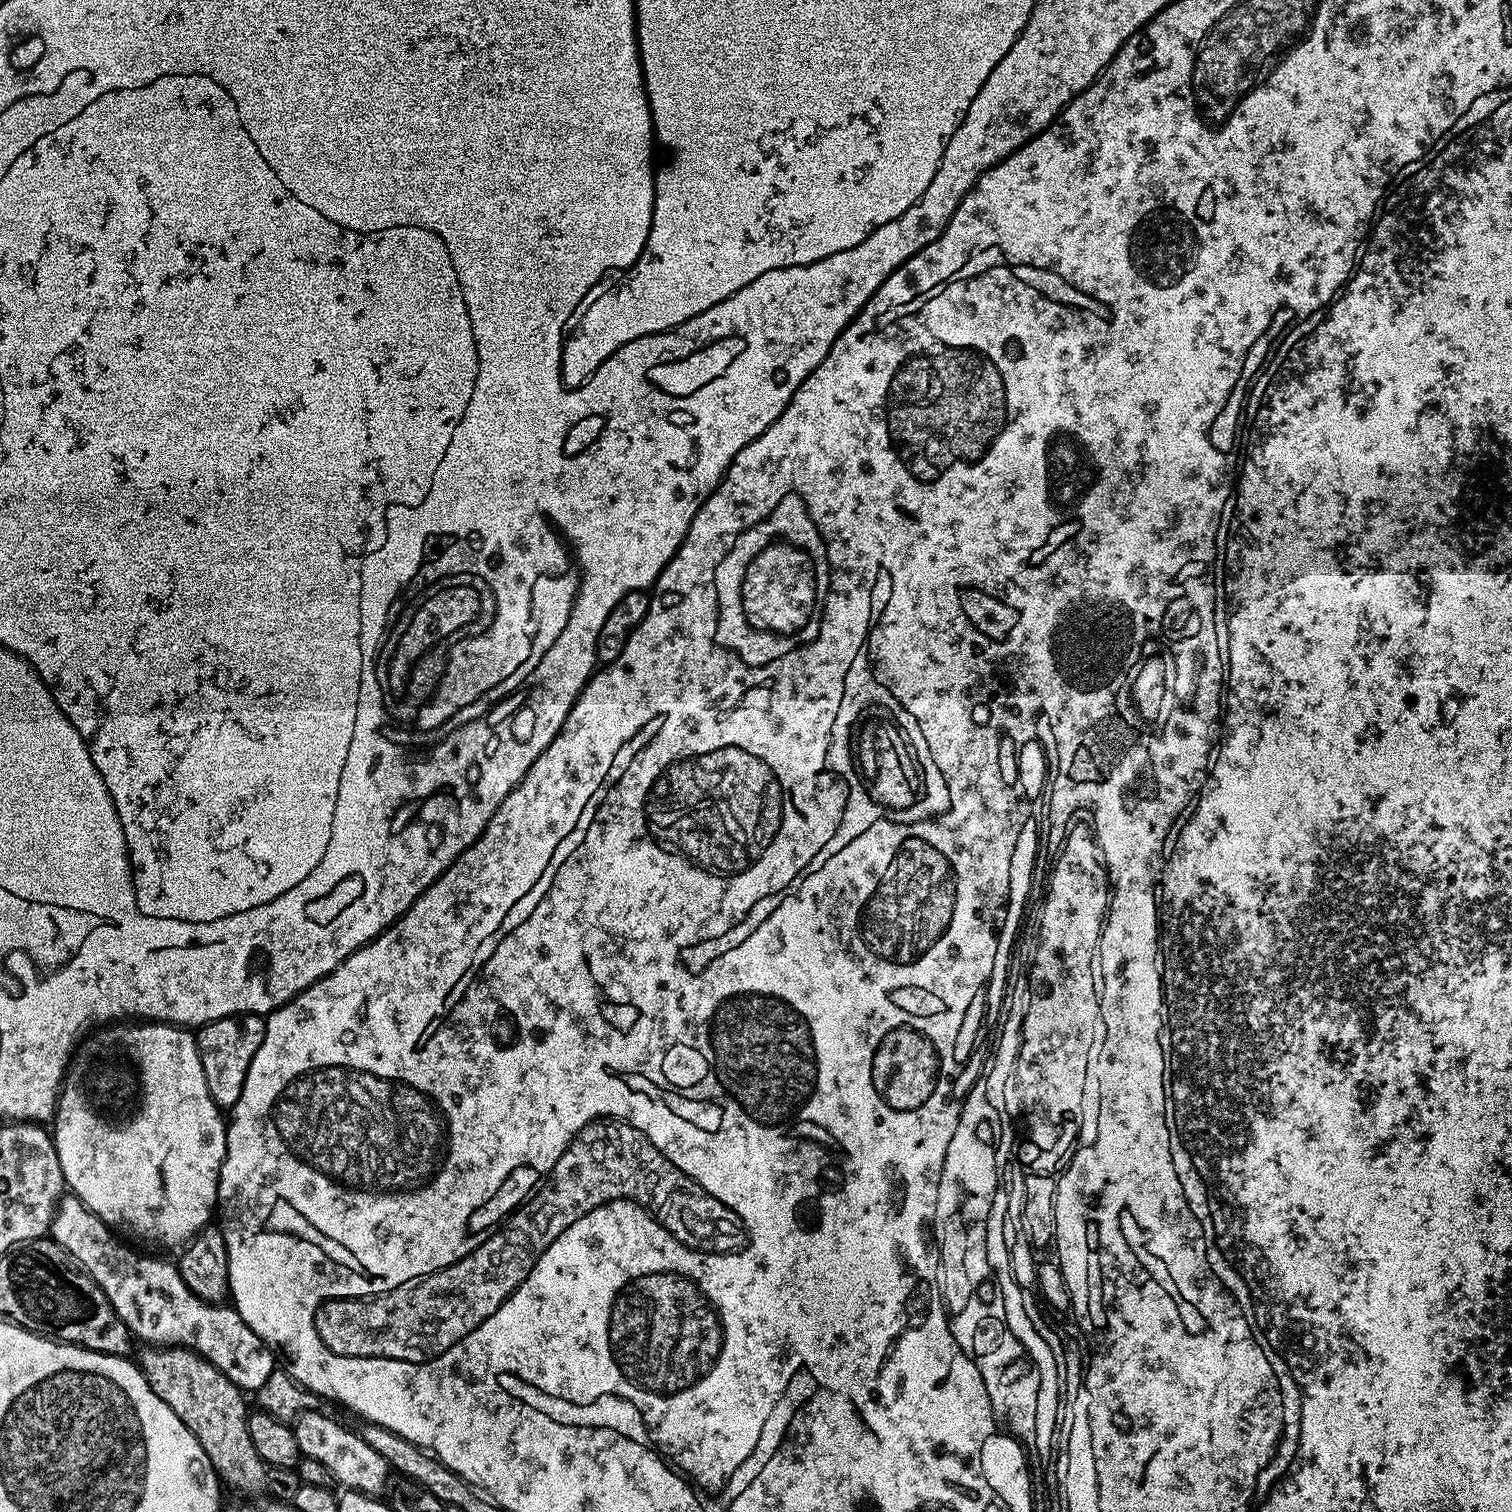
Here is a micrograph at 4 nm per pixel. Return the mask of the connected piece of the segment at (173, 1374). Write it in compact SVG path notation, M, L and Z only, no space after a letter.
M179 1346L141 1347L138 1367L148 1384L178 1414L178 1418L198 1438L206 1458L210 1458L212 1469L225 1485L233 1484L244 1492L263 1493L268 1487L269 1467L254 1448L250 1438L245 1393L222 1370L218 1370L204 1356Z

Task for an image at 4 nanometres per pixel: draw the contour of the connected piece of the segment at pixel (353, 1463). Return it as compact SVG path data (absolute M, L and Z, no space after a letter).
M320 1410L301 1412L294 1421L294 1431L298 1438L298 1446L305 1456L318 1458L334 1474L337 1485L345 1489L353 1488L371 1496L380 1496L388 1484L390 1469L386 1458L376 1453L371 1446L360 1437L359 1431L343 1428L336 1420L323 1416Z

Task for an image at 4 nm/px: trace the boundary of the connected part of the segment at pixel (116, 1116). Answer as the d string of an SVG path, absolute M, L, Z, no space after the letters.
M136 1022L133 1023L133 1028L120 1028L124 1026L104 1026L99 1030L93 1031L91 1035L87 1037L77 1047L70 1063L68 1071L64 1073L64 1083L60 1085L60 1096L56 1100L56 1115L54 1117L54 1125L56 1124L56 1132L54 1128L54 1139L56 1142L56 1153L58 1154L58 1162L62 1166L62 1174L64 1175L64 1183L70 1189L71 1195L77 1196L78 1199L91 1210L91 1212L98 1218L102 1218L102 1222L108 1225L109 1228L115 1230L117 1233L123 1234L125 1237L131 1238L133 1241L145 1240L148 1244L157 1244L160 1248L176 1248L188 1243L201 1228L205 1227L209 1223L208 1220L213 1219L214 1209L217 1207L216 1202L216 1187L220 1181L220 1167L224 1161L224 1155L226 1154L226 1142L228 1141L228 1129L226 1127L226 1120L223 1116L221 1109L216 1107L216 1104L210 1098L210 1090L206 1086L206 1074L202 1074L202 1062L200 1061L200 1055L196 1049L196 1037L187 1027L177 1026L175 1024L161 1024L159 1022Z

